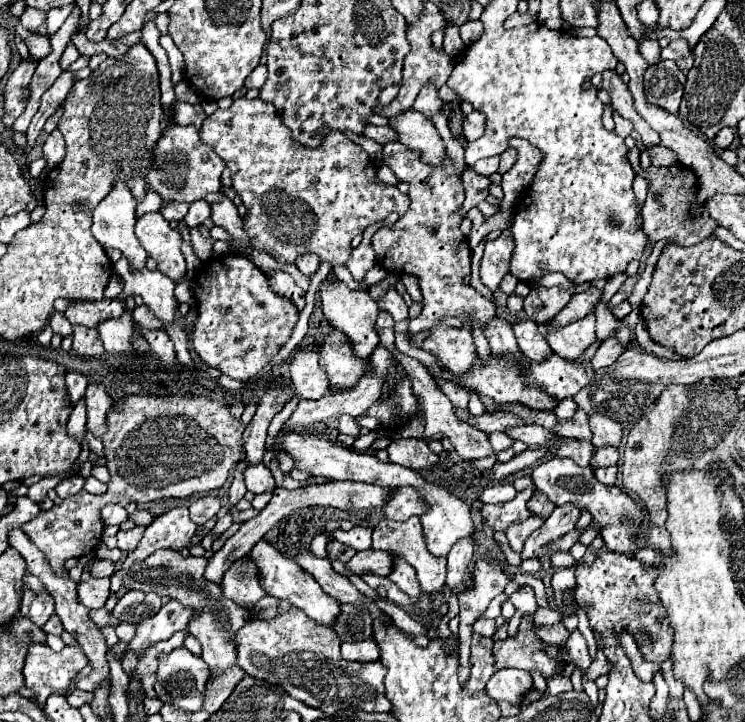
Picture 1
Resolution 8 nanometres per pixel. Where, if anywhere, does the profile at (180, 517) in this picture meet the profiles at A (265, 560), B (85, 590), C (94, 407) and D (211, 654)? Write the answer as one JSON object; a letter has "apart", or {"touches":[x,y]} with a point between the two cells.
{"A":"apart","B":{"touches":[109,586]},"C":"apart","D":{"touches":[145,558]}}

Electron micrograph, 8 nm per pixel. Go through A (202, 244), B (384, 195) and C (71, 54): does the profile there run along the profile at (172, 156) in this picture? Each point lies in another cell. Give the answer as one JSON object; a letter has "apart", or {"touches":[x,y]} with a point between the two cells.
{"A":"apart","B":{"touches":[212,148]},"C":"apart"}

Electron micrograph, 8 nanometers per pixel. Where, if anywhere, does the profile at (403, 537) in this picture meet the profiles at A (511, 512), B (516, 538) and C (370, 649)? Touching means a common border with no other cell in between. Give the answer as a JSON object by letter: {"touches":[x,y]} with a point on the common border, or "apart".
{"A":"apart","B":"apart","C":"apart"}

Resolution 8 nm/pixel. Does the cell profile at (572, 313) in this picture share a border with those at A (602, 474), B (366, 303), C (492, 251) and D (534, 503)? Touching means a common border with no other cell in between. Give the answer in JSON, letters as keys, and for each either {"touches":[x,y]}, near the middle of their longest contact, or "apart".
{"A":"apart","B":"apart","C":"apart","D":"apart"}

